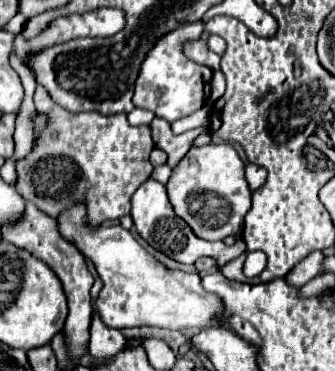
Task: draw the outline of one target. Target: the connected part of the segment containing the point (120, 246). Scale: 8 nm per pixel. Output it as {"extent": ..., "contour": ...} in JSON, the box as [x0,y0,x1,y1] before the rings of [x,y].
{"extent":[58,204,222,330],"contour":[[[78,204],[72,210],[66,210],[58,218],[60,232],[66,234],[66,240],[72,240],[84,256],[88,256],[98,276],[104,282],[94,308],[100,320],[110,328],[132,328],[132,326],[158,326],[168,330],[184,328],[204,328],[214,324],[222,312],[222,302],[214,294],[206,294],[200,286],[200,276],[168,270],[154,256],[150,256],[134,236],[122,226],[110,228],[90,228],[86,226],[86,210]]]}

